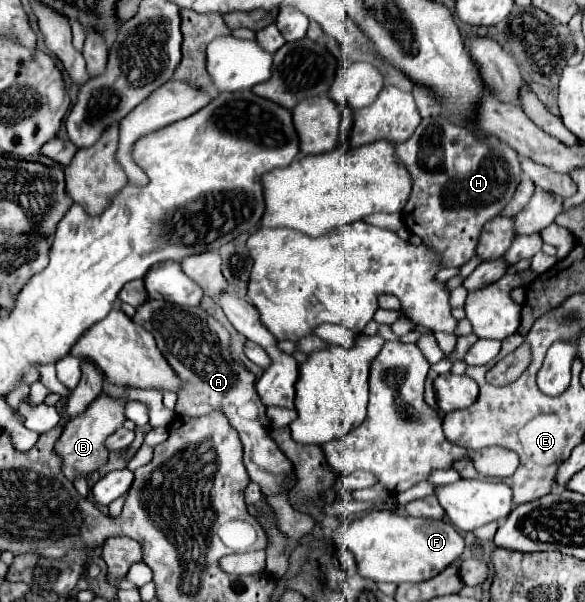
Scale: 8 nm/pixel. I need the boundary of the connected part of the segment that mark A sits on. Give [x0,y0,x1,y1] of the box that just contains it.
[134,298,292,494]

